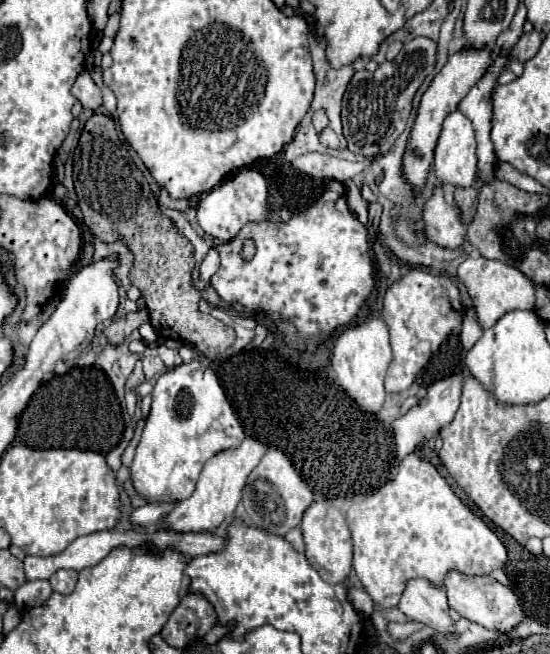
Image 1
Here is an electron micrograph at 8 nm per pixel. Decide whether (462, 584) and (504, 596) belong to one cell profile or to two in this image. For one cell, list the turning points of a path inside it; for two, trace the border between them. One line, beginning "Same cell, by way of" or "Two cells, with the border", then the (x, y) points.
Same cell, by way of (483, 588)

